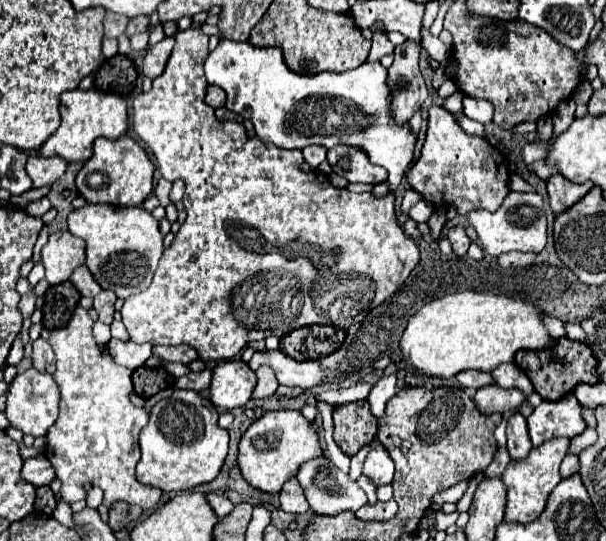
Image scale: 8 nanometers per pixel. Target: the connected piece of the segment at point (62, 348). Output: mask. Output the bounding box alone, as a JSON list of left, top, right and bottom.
[45,308,163,510]

